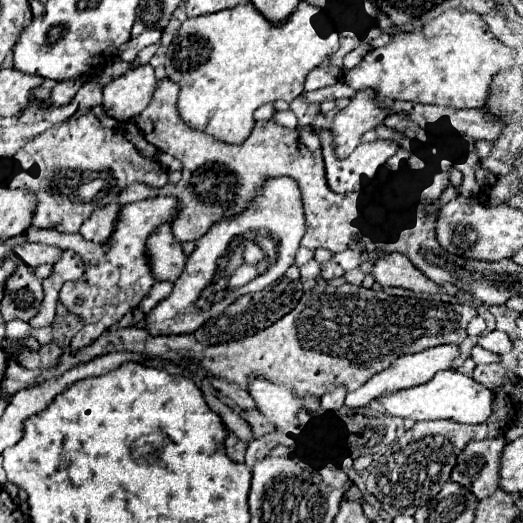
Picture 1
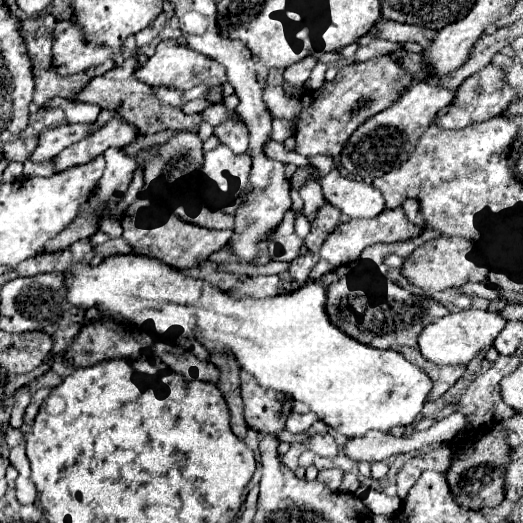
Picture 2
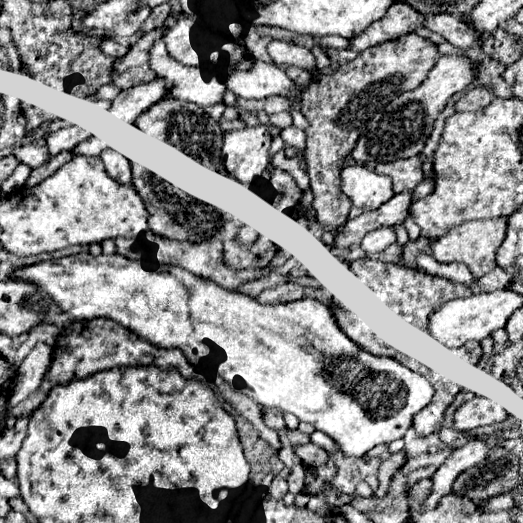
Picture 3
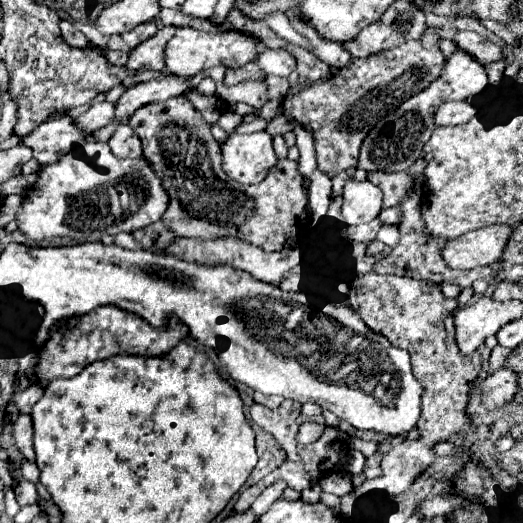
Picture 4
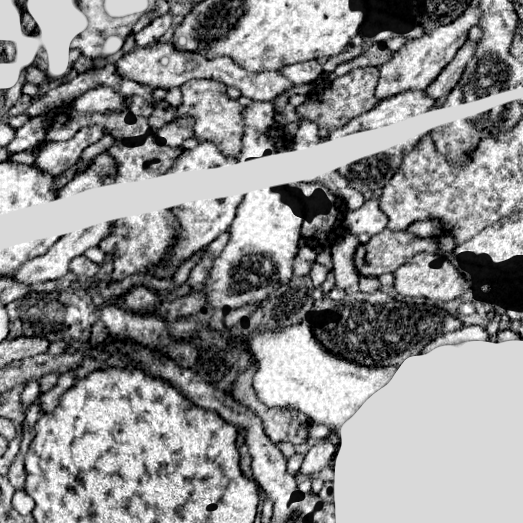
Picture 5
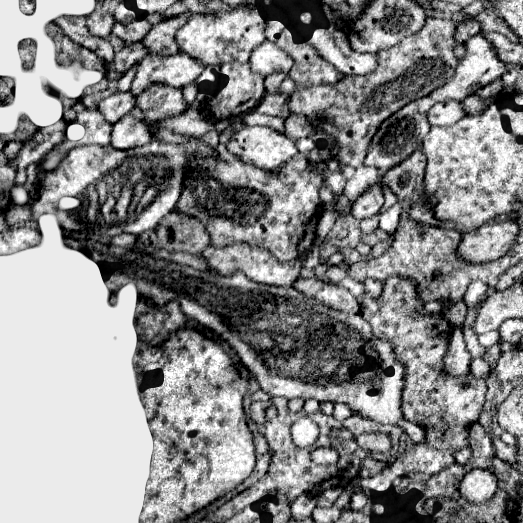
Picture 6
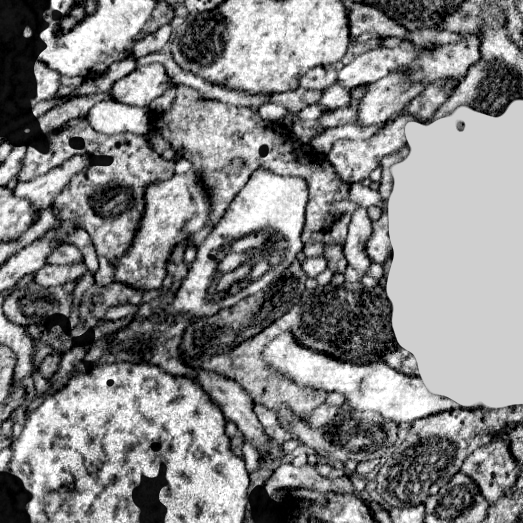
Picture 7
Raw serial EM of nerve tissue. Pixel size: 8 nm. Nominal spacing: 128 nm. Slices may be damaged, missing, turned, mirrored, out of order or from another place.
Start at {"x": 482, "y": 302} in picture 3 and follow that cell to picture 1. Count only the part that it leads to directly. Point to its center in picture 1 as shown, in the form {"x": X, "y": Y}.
{"x": 411, "y": 371}

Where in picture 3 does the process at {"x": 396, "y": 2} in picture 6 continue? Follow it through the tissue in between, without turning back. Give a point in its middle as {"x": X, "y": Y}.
{"x": 400, "y": 21}

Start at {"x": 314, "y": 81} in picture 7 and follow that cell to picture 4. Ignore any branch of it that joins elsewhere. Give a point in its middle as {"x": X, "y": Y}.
{"x": 279, "y": 63}

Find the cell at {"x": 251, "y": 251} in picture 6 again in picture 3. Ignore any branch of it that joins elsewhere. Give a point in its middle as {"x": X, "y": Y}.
{"x": 206, "y": 260}

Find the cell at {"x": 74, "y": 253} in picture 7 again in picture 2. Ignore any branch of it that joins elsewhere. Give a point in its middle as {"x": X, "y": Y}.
{"x": 113, "y": 247}

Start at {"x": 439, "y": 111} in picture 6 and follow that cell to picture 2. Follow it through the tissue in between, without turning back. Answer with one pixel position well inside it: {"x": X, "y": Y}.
{"x": 485, "y": 95}

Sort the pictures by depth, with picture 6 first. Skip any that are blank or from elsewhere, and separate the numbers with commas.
6, 4, 3, 2, 5, 7, 1

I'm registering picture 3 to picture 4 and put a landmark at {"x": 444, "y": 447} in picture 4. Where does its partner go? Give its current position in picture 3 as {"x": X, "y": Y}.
{"x": 440, "y": 453}

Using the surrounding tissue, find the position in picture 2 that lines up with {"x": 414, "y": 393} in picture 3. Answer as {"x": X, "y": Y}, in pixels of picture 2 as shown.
{"x": 420, "y": 383}

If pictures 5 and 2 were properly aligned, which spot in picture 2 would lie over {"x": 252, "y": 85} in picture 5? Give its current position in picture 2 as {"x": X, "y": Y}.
{"x": 254, "y": 93}

